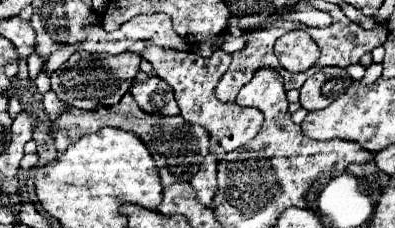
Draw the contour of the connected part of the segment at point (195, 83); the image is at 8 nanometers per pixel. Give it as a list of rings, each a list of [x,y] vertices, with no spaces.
[[[151,44],[141,52],[141,58],[147,60],[153,66],[155,74],[173,88],[175,100],[181,108],[181,116],[193,124],[201,124],[203,128],[209,128],[211,134],[209,152],[213,156],[223,158],[227,152],[241,148],[253,136],[257,136],[263,124],[263,114],[257,108],[241,108],[235,102],[221,102],[215,96],[217,82],[231,64],[231,54],[223,50],[215,50],[209,58],[203,58],[195,52],[171,52]]]

